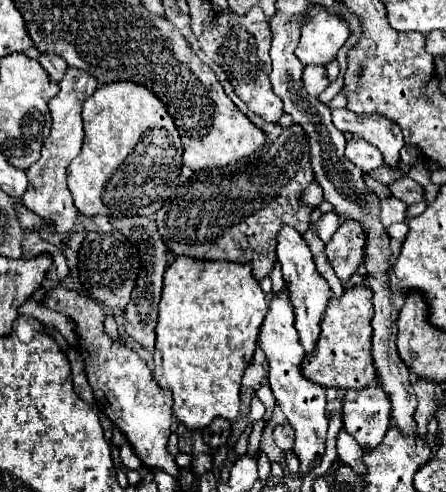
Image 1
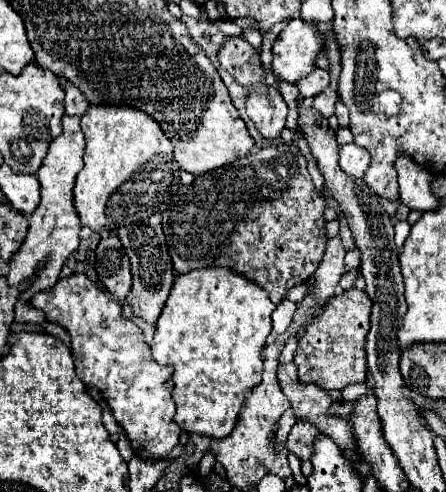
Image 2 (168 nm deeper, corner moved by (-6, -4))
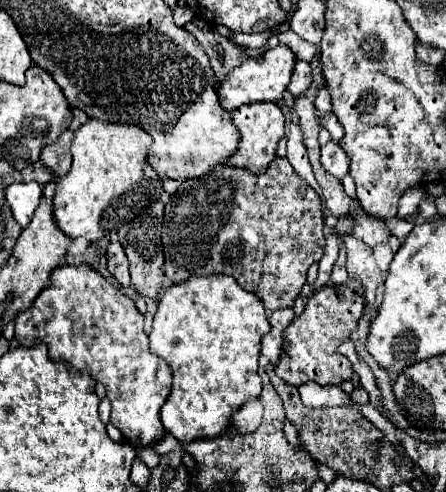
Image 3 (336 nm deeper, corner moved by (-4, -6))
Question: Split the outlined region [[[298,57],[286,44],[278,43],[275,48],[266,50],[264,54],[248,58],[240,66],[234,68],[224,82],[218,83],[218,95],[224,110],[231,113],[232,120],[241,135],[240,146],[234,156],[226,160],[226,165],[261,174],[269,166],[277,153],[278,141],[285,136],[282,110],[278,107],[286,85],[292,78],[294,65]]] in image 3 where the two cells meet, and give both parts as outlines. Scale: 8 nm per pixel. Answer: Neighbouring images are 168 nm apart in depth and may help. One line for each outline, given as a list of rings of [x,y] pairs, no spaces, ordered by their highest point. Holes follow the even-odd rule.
[[[278,43],[275,48],[266,50],[264,54],[248,58],[240,66],[234,68],[224,82],[218,83],[218,95],[224,110],[233,113],[233,110],[243,105],[254,105],[257,102],[279,103],[286,85],[292,78],[294,65],[298,57],[286,44]]]
[[[257,102],[254,105],[243,105],[233,110],[232,120],[240,132],[241,141],[236,154],[226,160],[226,165],[251,170],[254,174],[261,174],[266,170],[277,153],[278,141],[285,136],[285,116],[278,106],[279,103],[275,102]]]

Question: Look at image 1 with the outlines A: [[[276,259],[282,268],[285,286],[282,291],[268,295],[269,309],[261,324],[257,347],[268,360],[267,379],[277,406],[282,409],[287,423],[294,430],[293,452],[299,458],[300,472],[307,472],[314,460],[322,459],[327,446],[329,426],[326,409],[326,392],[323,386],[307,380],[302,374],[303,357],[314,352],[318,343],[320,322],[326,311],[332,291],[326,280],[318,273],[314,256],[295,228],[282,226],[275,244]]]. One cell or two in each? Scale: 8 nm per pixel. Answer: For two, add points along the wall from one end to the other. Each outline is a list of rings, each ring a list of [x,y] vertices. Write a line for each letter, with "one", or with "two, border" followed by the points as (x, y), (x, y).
A: two, border (285, 283), (289, 289), (298, 341), (306, 353)

